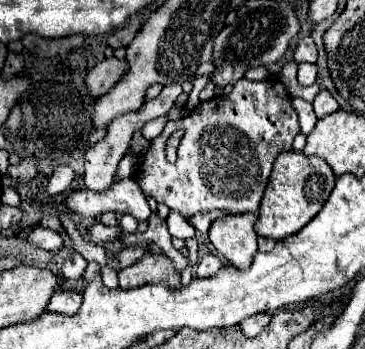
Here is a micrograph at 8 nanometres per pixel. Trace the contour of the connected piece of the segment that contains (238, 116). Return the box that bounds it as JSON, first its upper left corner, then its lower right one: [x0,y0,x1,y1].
[132,78,300,220]

